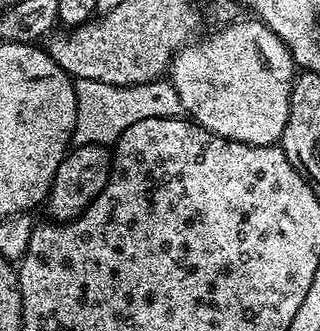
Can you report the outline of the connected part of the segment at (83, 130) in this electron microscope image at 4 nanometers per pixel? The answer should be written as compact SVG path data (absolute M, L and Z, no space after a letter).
M160 78L131 87L115 87L111 83L81 79L75 83L77 118L72 143L74 145L113 144L134 122L155 117L180 117L184 111L177 90L170 79Z

